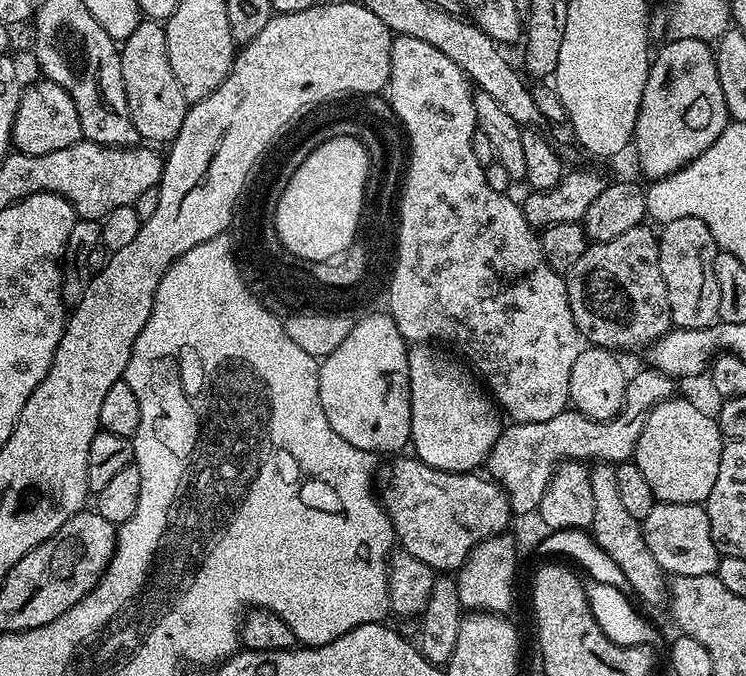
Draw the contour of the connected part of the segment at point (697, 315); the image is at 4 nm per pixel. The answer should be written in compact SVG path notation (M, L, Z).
M678 218L659 229L660 265L662 282L666 282L666 294L670 298L670 314L673 325L677 328L708 328L720 320L718 314L718 278L714 274L714 258L718 251L714 234L698 218Z

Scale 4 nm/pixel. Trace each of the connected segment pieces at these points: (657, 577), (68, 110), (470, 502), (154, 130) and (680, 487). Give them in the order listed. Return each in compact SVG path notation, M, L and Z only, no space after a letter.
M596 462L591 465L588 477L594 489L594 522L590 529L591 536L618 564L630 582L637 597L641 596L648 604L656 604L666 596L666 573L654 562L654 554L650 554L650 546L646 546L646 538L641 521L635 520L626 511L622 503L622 494L618 490L618 474L616 465L607 462Z
M43 78L37 80L37 84L32 84L29 88L27 85L20 93L18 114L14 118L14 126L12 127L12 142L15 151L26 154L51 154L54 150L66 150L66 146L74 146L82 138L80 135L80 115L74 106L74 98L70 98L70 94L66 94L66 90L62 90L62 86L58 86L52 80Z
M404 455L393 462L382 495L399 547L414 554L414 558L422 558L437 573L455 573L482 541L507 529L504 527L510 517L508 494L487 475L438 470L426 466L415 455Z
M141 19L134 32L122 41L120 61L122 82L126 82L126 102L130 102L130 118L136 127L137 137L156 146L175 140L178 130L182 130L190 105L182 94L182 86L178 86L178 78L174 78L174 70L170 70L164 24Z
M663 400L648 412L636 443L634 463L638 470L642 470L657 501L666 504L704 504L710 498L710 490L714 490L714 478L718 478L718 462L722 458L725 443L726 437L720 431L715 415L707 416L692 400Z

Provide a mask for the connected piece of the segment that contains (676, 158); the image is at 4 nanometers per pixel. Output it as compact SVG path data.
M685 38L681 41L668 40L665 48L660 53L651 57L648 66L648 77L646 78L646 90L642 90L642 102L638 110L638 118L636 119L636 135L634 137L634 149L636 148L636 160L640 163L642 171L648 175L649 181L660 180L664 176L677 172L680 168L685 168L694 158L698 158L705 152L709 146L716 141L722 134L722 130L730 123L728 115L728 107L726 106L726 98L722 94L722 82L718 82L718 74L716 73L716 57L713 49L707 43L695 41L694 38Z

